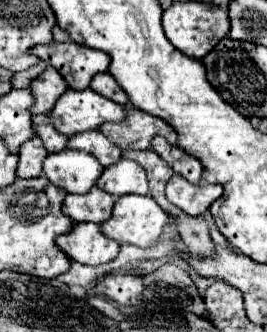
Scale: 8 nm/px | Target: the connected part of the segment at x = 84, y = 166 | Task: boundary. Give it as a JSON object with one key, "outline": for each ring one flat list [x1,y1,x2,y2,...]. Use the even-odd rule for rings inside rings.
{"outline":[[62,150,48,154,44,160,44,176,70,194,86,194,102,174,100,162,92,154]]}

